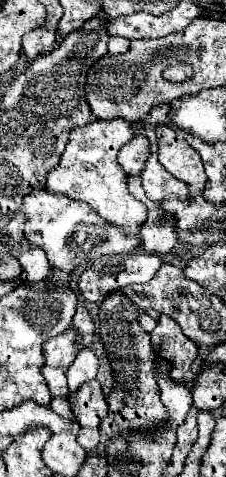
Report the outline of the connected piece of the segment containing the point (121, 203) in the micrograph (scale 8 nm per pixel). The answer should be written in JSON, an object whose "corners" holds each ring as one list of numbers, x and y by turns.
{"corners":[[93,119,91,123,73,129,67,149,59,161,59,167,49,171,47,175,47,189,51,193,59,193,69,199,89,203,93,211,107,219,107,223,121,227,121,231,139,233,141,225,147,219,147,207,127,191,127,175,117,163,119,149,133,137,135,131,143,133,143,123,129,123,121,119]]}

